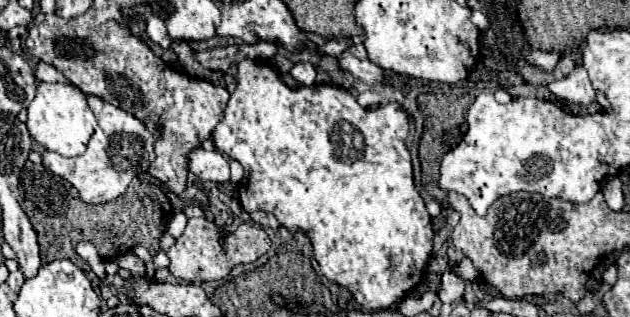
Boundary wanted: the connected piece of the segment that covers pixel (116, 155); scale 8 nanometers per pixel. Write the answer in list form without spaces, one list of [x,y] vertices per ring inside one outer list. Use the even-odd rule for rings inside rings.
[[[87,95],[87,101],[101,127],[95,129],[87,145],[87,151],[83,155],[77,155],[71,159],[45,151],[41,155],[41,159],[43,159],[43,167],[53,171],[55,175],[63,177],[65,181],[69,181],[79,191],[79,197],[85,203],[97,205],[97,203],[109,203],[109,201],[115,201],[117,197],[121,197],[125,193],[127,185],[131,183],[131,179],[135,177],[135,173],[147,171],[147,167],[151,165],[151,161],[155,157],[153,141],[155,141],[157,133],[147,131],[147,127],[139,119],[135,119],[133,115],[129,115],[127,111],[123,111],[119,107],[105,103],[99,97]]]

